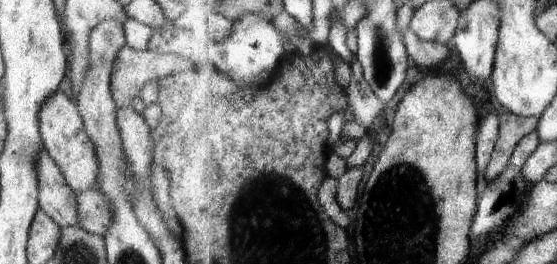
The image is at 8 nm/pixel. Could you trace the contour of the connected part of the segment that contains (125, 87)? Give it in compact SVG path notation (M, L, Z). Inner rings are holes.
M127 45L117 53L111 71L111 97L118 108L132 106L141 88L151 79L168 75L166 59L149 50L138 52Z

